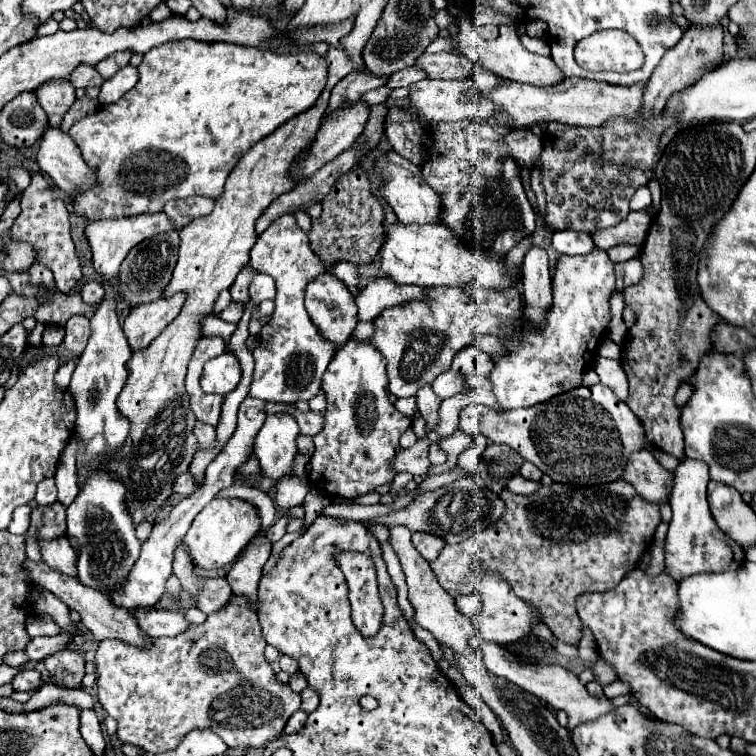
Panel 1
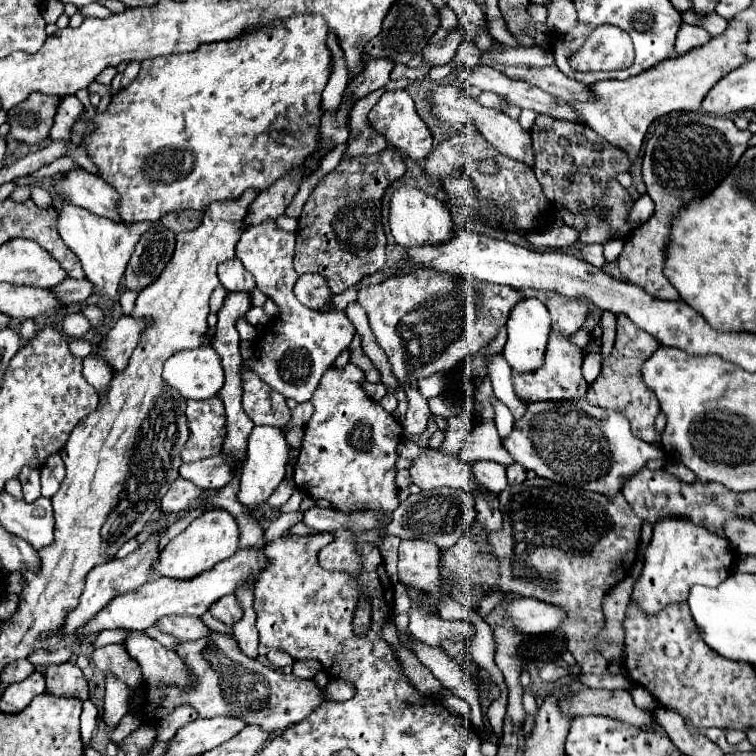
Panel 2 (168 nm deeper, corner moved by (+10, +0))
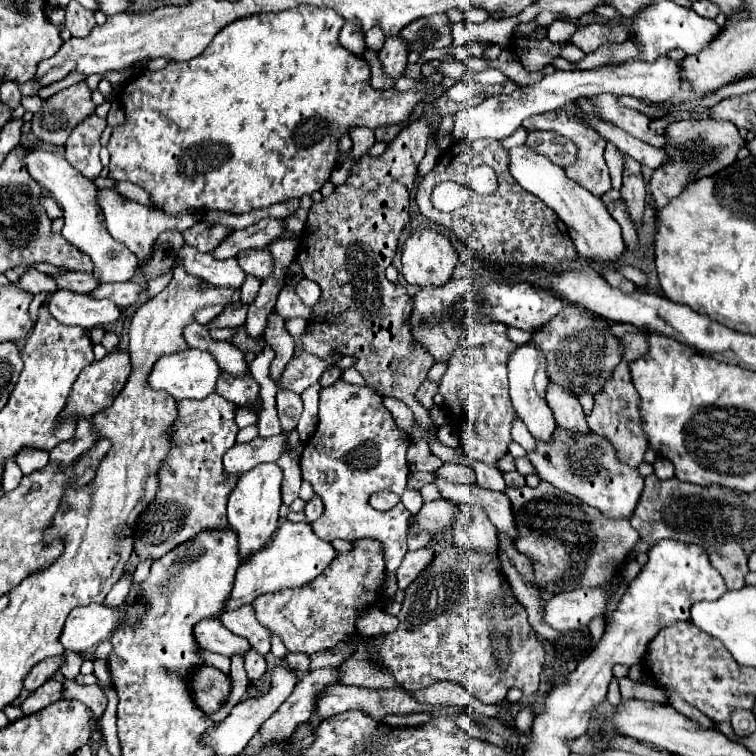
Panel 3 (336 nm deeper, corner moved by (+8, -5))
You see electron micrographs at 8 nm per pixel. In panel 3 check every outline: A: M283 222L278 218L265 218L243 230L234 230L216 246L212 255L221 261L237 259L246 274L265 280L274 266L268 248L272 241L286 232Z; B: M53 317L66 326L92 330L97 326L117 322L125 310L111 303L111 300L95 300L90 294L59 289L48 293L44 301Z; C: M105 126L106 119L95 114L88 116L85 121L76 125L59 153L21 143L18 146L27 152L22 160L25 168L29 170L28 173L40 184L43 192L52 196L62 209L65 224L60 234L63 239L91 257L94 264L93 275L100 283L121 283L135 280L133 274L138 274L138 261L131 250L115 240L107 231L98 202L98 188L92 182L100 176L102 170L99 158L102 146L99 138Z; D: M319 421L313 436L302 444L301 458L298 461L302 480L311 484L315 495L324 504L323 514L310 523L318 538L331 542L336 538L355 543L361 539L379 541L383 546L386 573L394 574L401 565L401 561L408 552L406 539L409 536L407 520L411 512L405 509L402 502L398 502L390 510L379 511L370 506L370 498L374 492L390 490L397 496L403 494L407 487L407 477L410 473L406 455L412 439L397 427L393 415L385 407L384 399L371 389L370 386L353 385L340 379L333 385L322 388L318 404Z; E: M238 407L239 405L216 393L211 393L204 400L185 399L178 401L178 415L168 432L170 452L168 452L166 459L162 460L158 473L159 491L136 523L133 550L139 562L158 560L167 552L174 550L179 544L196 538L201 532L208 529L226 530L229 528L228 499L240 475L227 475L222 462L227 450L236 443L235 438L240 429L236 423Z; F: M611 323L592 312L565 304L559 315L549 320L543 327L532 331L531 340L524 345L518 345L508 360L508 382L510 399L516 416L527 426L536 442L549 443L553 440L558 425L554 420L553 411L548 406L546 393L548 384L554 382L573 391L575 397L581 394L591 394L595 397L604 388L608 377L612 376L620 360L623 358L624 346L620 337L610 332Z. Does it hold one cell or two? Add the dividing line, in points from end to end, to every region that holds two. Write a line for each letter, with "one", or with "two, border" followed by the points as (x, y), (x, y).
A: two, border (267, 248), (243, 250), (236, 258)
B: one
C: two, border (62, 150), (65, 159), (76, 170), (91, 180)
D: one
E: one
F: two, border (528, 343), (535, 346), (542, 353), (543, 359), (546, 362), (545, 373), (551, 381)

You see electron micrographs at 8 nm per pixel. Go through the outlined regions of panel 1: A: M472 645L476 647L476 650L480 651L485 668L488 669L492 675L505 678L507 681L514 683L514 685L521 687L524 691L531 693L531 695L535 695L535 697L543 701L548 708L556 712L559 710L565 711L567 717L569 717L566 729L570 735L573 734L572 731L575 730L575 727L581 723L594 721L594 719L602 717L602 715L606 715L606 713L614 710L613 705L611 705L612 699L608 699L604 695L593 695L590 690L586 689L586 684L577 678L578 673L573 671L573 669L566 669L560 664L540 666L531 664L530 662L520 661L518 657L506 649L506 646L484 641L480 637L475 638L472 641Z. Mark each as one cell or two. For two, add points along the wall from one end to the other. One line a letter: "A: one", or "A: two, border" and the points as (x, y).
A: one

